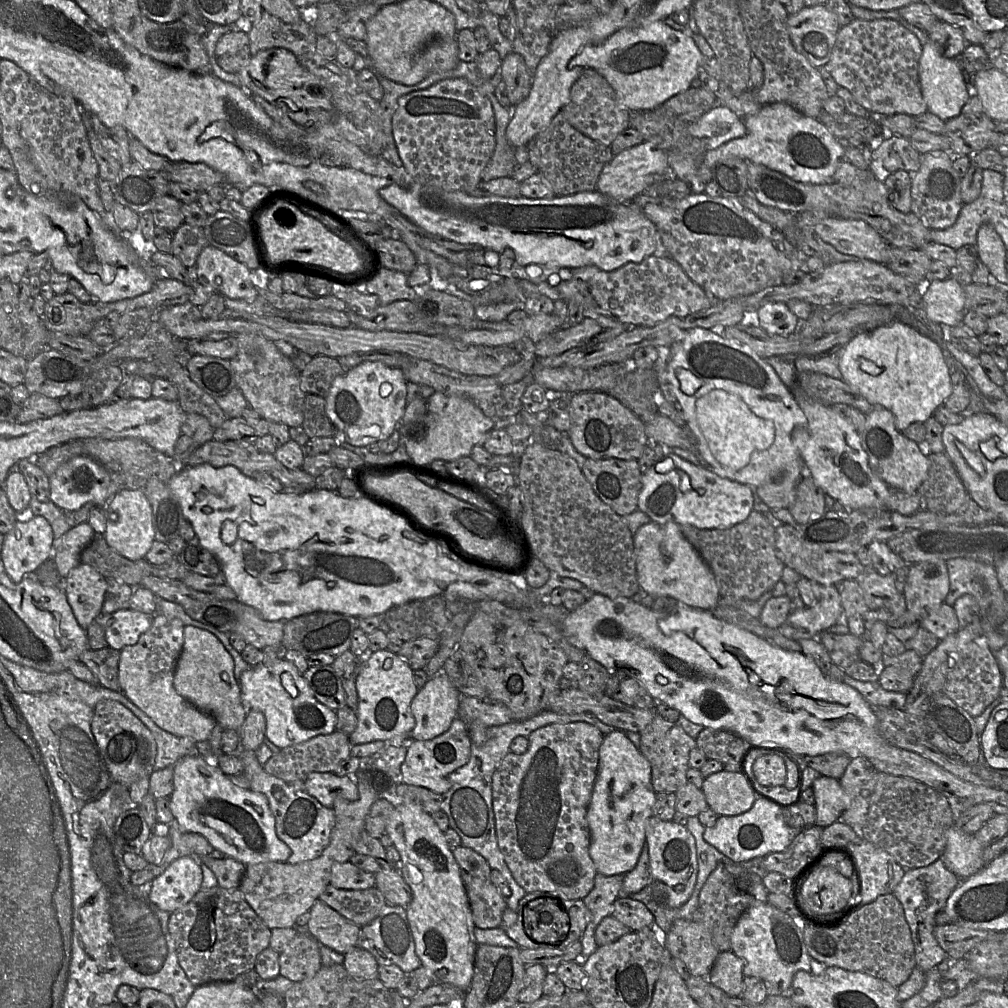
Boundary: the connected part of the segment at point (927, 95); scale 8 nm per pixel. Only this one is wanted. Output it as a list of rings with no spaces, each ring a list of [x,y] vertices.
[[[928,40],[922,47],[919,62],[919,80],[928,111],[944,121],[959,115],[970,98],[969,90],[958,64],[954,59],[945,57],[942,48],[932,40]]]

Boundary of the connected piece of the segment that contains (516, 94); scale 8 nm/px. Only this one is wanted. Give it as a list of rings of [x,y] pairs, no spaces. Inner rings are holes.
[[[510,52],[502,61],[501,75],[508,98],[514,108],[529,94],[534,73],[528,70],[520,54]]]

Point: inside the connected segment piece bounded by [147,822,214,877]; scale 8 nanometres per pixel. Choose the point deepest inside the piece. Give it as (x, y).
(183, 843)

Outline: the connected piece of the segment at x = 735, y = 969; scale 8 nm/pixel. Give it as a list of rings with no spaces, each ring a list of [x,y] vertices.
[[[732,950],[720,952],[707,978],[728,996],[740,997],[744,989],[743,960]]]

